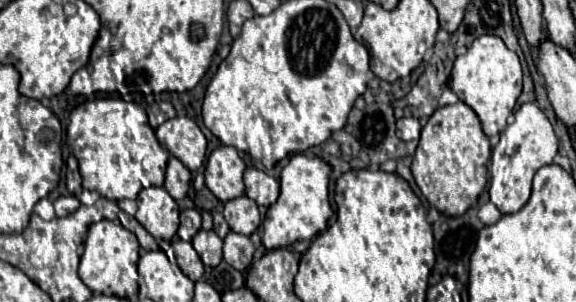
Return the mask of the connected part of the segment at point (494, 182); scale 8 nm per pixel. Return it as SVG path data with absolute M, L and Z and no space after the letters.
M523 104L515 112L513 122L505 128L505 132L501 132L501 142L493 148L488 166L490 201L499 208L501 214L519 212L529 202L531 180L535 172L553 162L557 148L559 140L543 110L537 104Z

